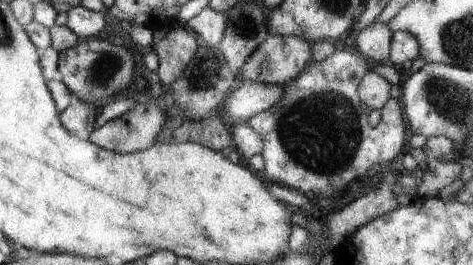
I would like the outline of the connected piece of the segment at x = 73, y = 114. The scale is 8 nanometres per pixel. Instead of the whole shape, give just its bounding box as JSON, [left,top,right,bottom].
[58,100,100,140]

